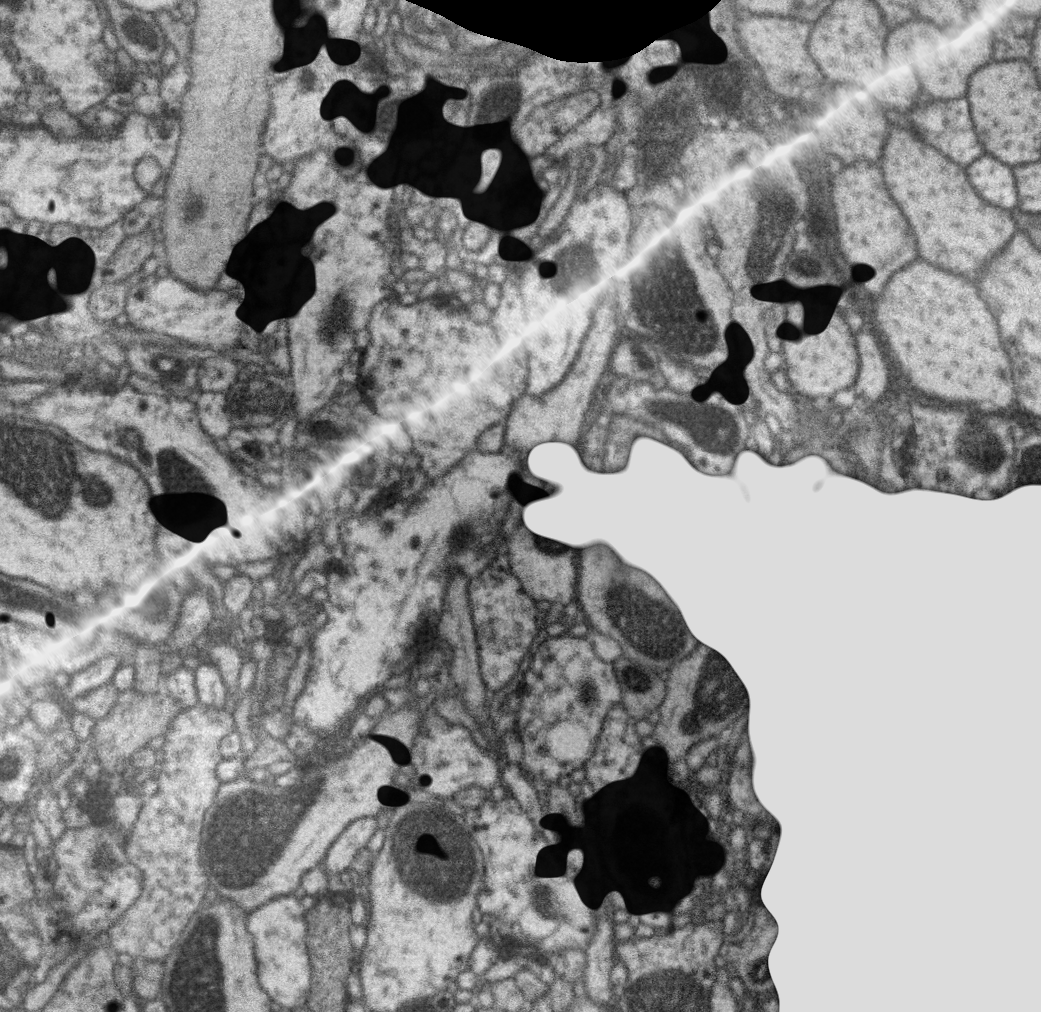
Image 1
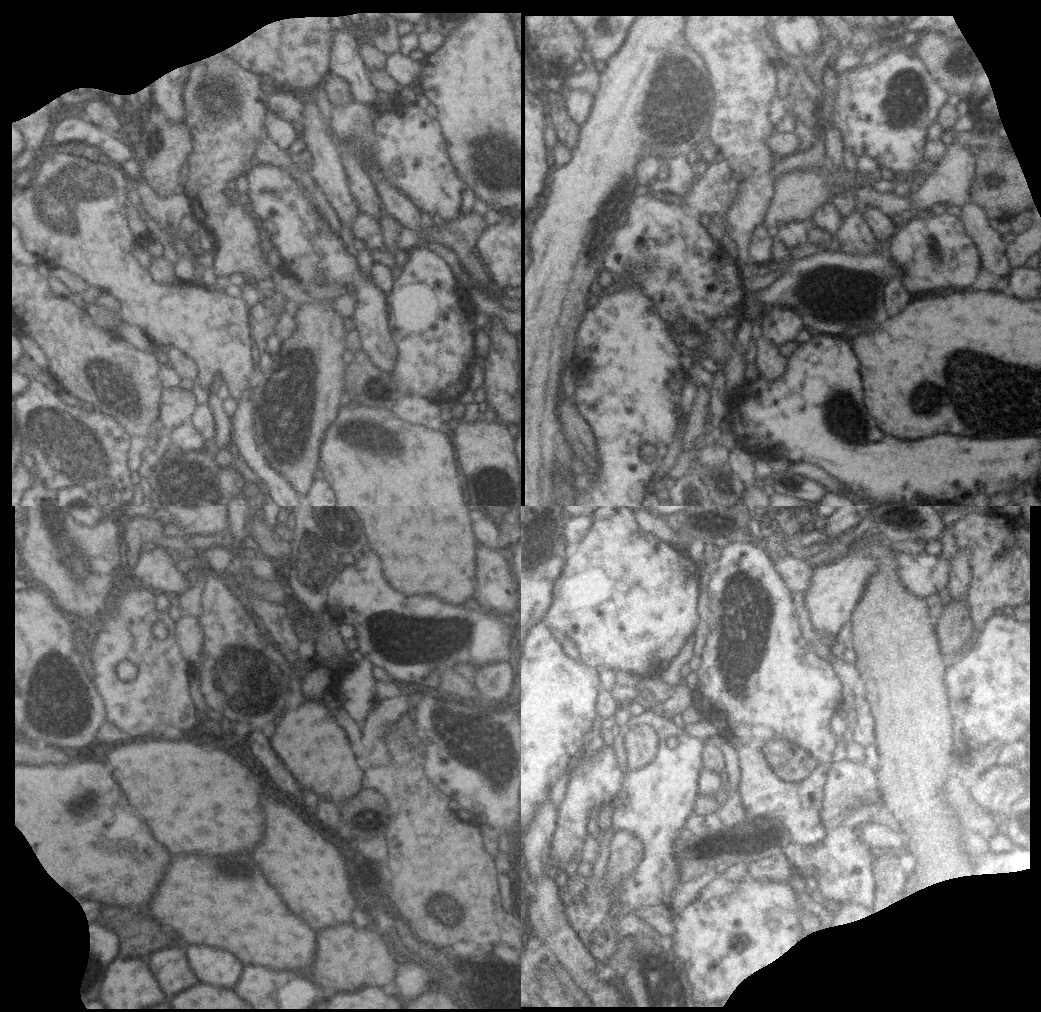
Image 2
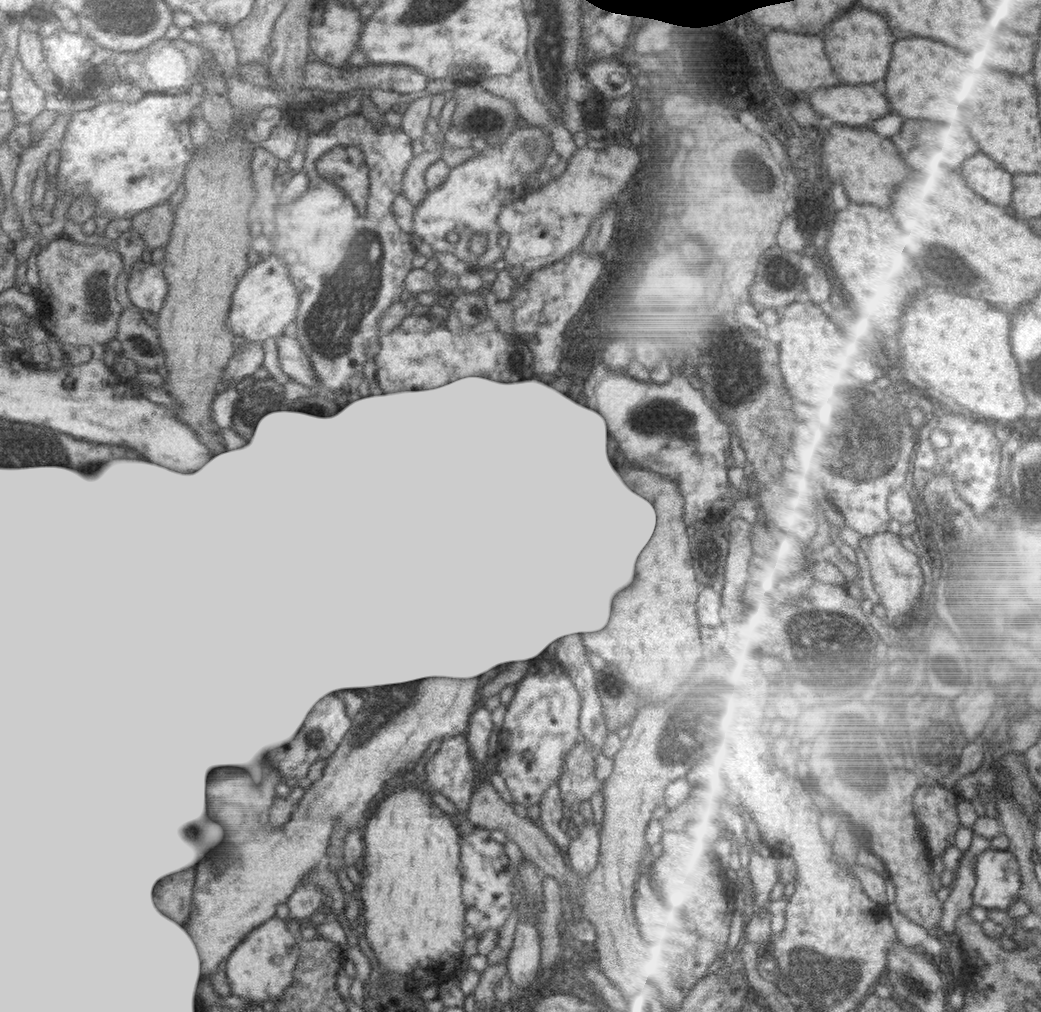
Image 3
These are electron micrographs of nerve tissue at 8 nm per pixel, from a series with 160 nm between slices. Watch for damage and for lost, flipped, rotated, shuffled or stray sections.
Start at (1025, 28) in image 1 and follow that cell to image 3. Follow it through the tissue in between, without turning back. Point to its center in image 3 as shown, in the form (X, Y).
(1010, 53)

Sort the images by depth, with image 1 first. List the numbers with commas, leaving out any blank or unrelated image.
1, 2, 3

